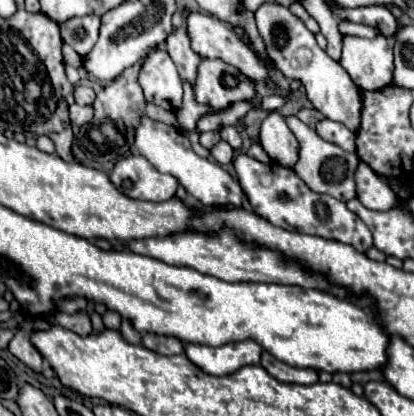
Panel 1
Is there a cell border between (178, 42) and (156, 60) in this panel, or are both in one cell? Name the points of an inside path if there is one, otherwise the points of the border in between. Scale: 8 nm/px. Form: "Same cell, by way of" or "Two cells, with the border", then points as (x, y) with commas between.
Two cells, with the border (164, 44), (166, 50), (168, 51), (168, 54), (170, 55), (170, 58), (172, 58), (174, 64), (176, 65), (181, 81), (183, 81)

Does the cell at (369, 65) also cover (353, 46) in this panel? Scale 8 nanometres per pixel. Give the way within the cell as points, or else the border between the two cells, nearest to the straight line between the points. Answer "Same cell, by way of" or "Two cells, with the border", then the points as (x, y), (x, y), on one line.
Same cell, by way of (362, 55)

